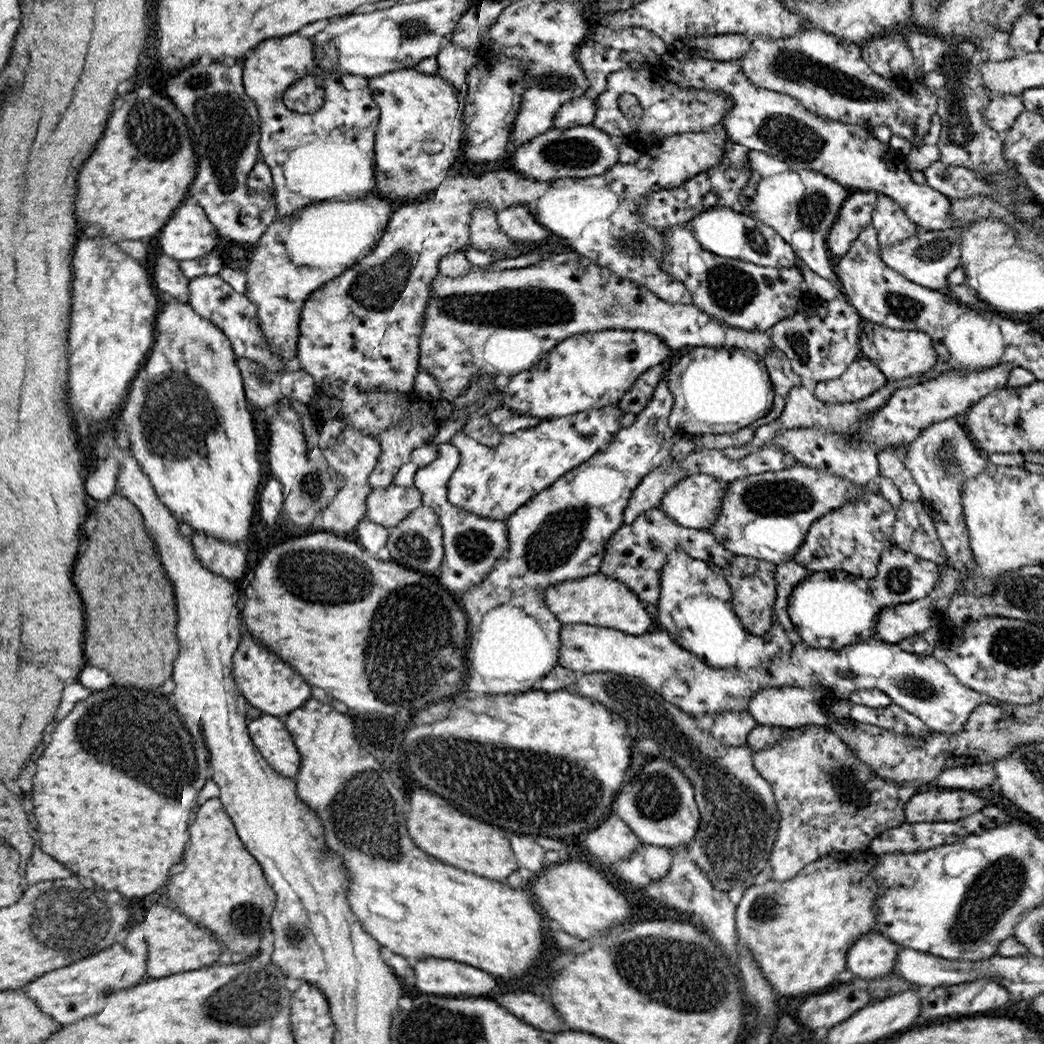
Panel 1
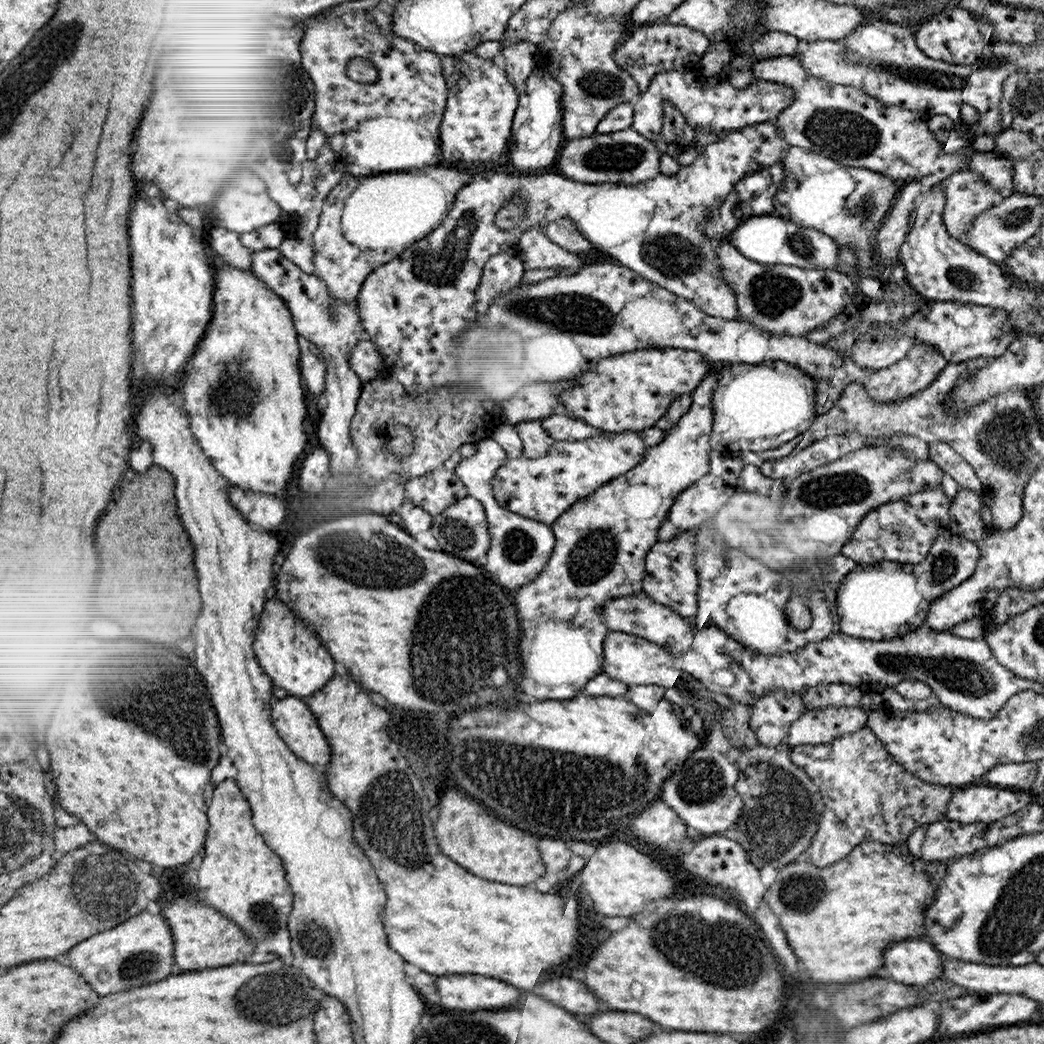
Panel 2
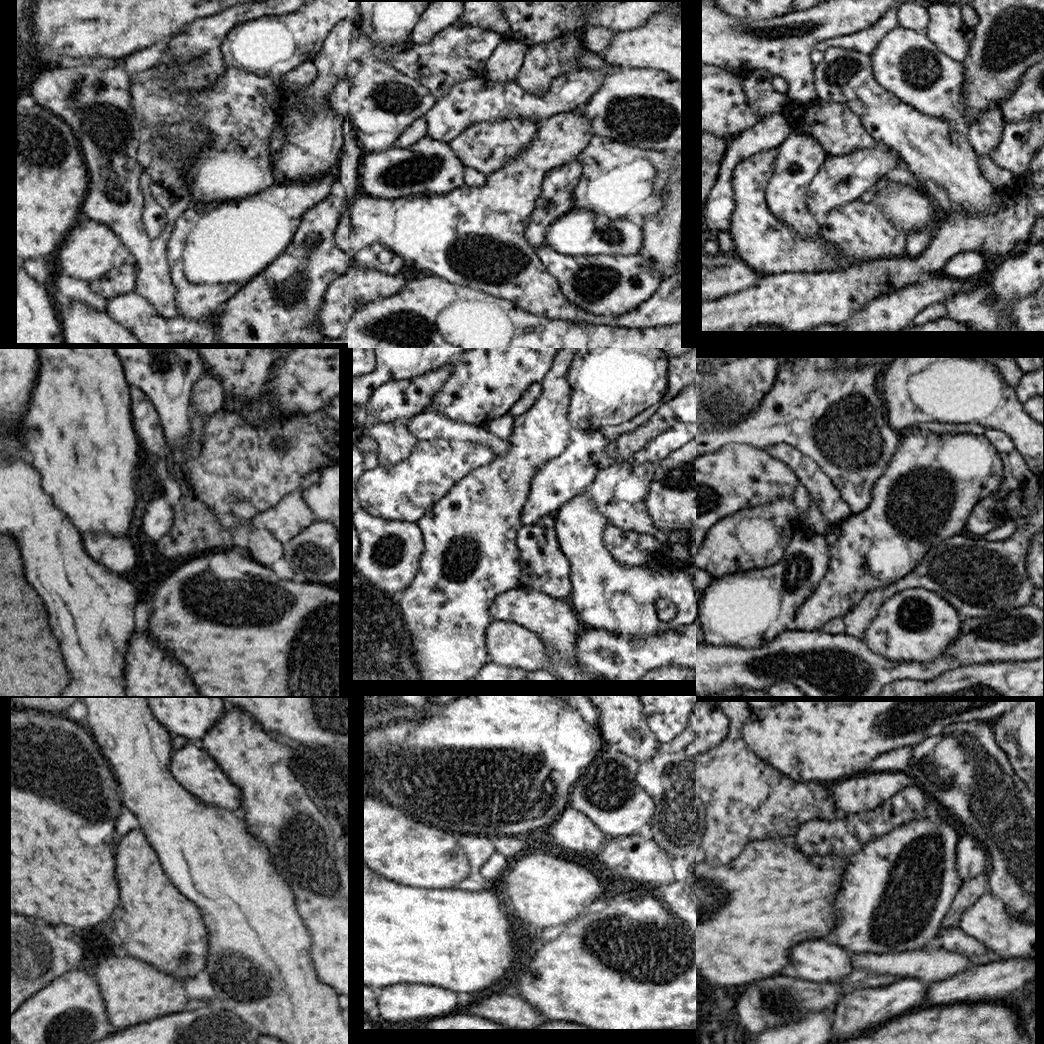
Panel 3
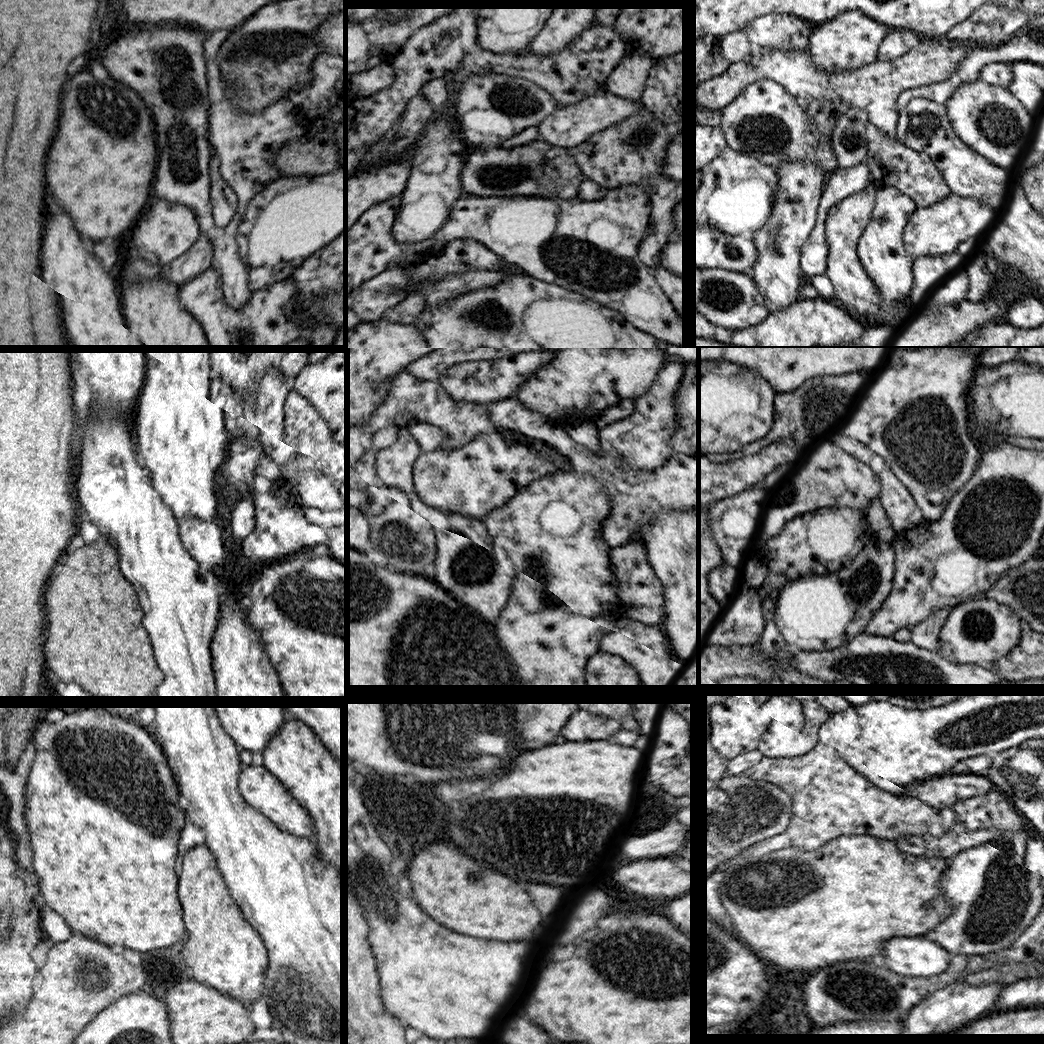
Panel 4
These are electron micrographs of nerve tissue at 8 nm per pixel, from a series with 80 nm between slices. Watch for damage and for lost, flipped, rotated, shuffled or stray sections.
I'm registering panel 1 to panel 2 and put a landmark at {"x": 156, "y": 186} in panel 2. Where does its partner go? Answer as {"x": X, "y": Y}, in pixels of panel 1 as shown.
{"x": 99, "y": 218}

